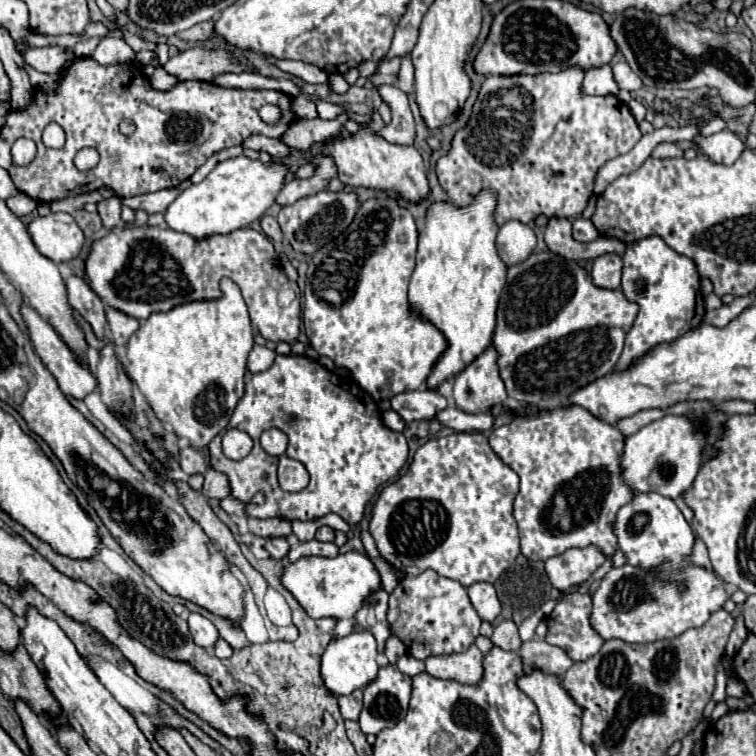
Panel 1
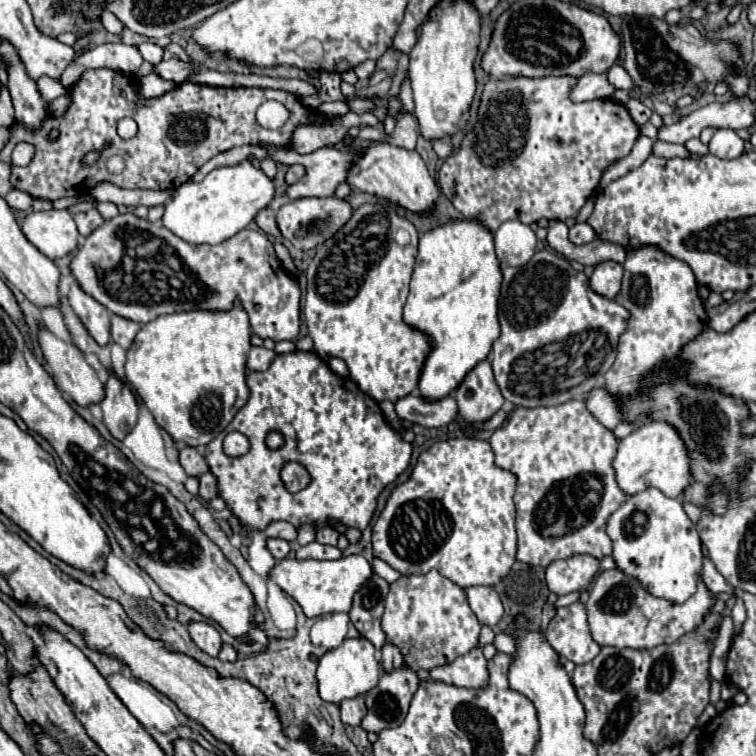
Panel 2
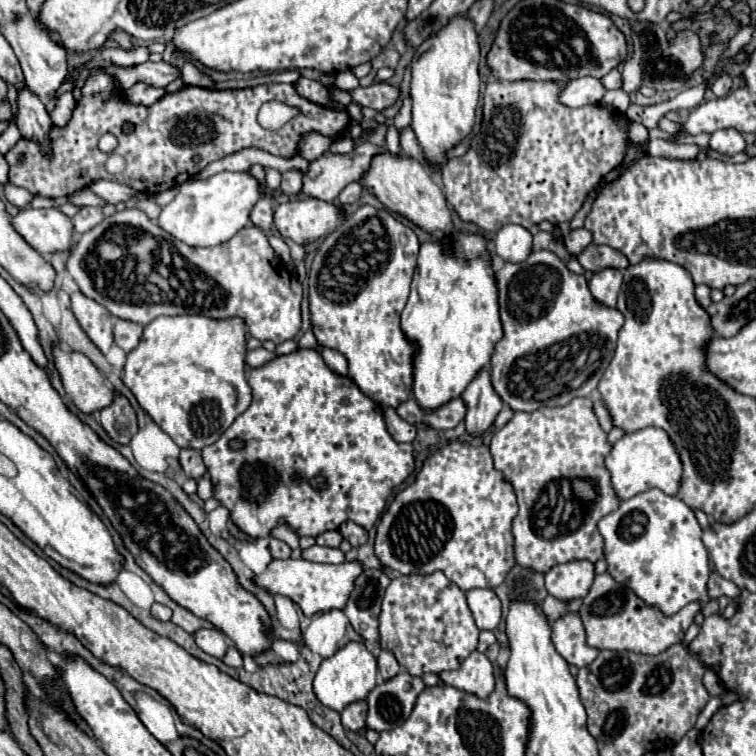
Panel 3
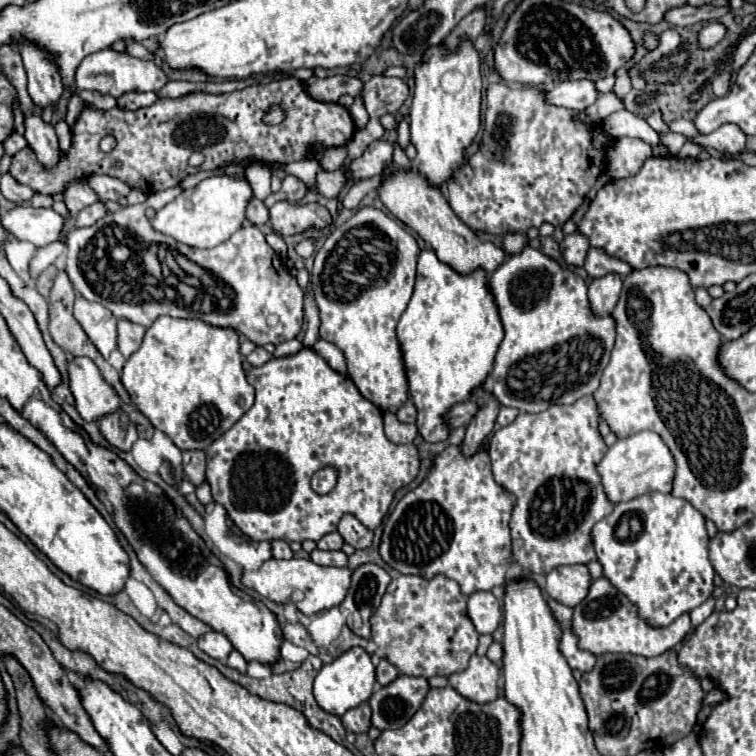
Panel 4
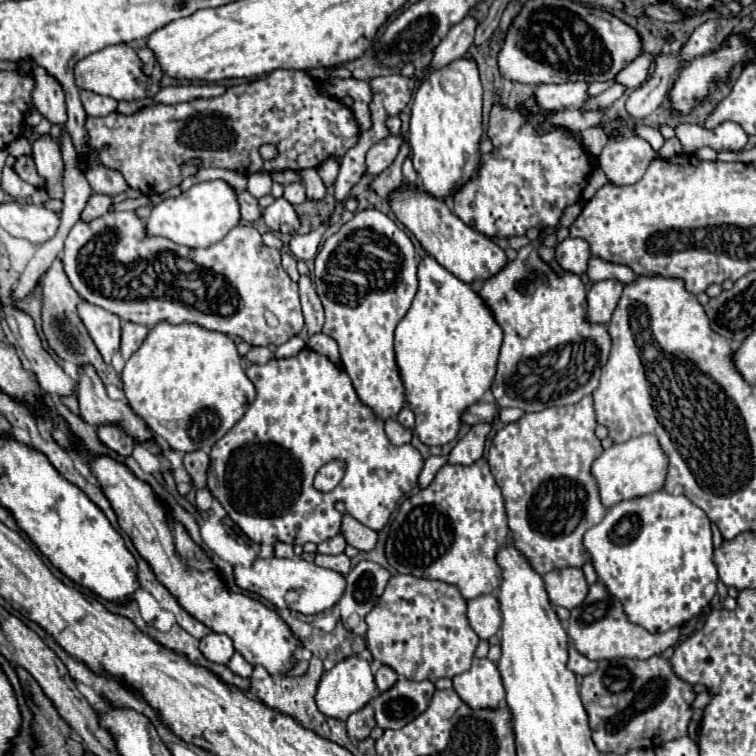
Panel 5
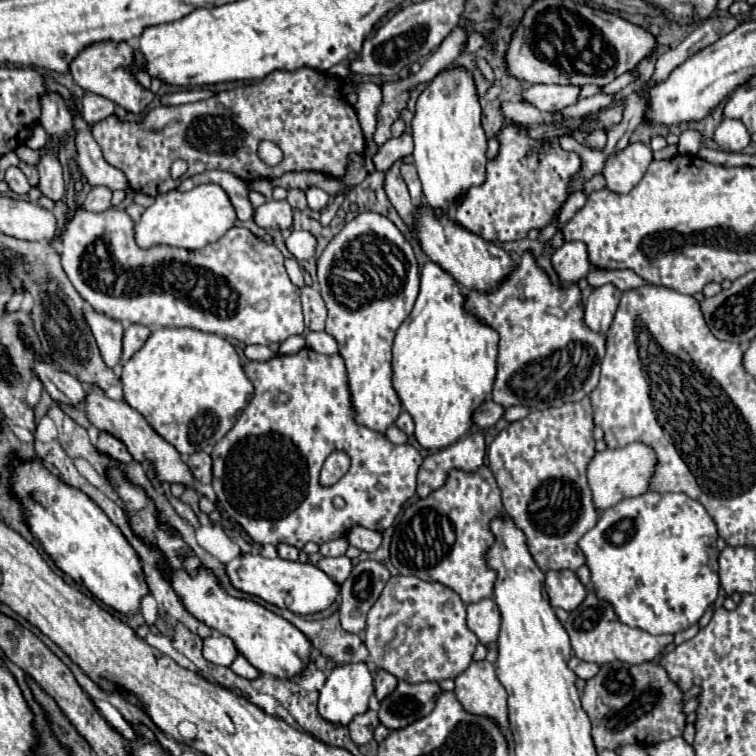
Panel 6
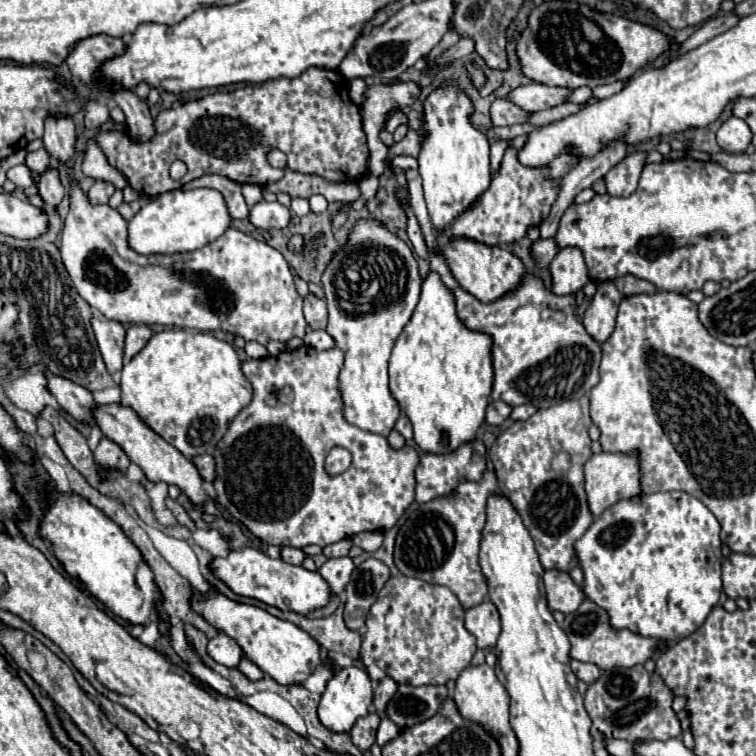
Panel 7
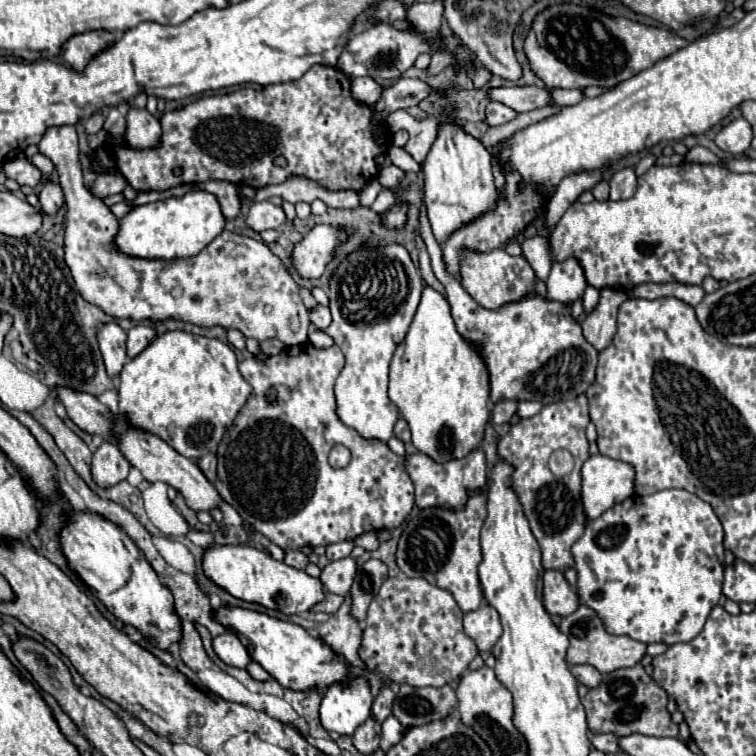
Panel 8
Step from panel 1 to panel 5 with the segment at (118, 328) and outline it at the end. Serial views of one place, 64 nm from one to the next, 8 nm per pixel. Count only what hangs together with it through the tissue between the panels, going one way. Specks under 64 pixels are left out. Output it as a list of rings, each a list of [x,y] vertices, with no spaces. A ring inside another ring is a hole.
[[[126,322],[122,326],[122,340],[120,340],[120,352],[122,358],[128,360],[132,356],[132,352],[136,352],[136,348],[140,348],[140,344],[144,342],[144,336],[148,334],[148,328],[142,324],[134,324],[134,322]]]

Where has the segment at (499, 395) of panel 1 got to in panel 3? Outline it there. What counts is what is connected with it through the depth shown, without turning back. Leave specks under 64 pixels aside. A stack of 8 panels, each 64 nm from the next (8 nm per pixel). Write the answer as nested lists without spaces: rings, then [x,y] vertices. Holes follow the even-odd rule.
[[[484,366],[472,378],[468,388],[462,392],[462,400],[464,400],[466,408],[468,408],[468,412],[464,416],[466,430],[470,434],[486,432],[492,426],[496,414],[500,412],[500,408],[504,404],[500,400],[500,396],[496,396],[496,390],[492,388],[488,366]]]

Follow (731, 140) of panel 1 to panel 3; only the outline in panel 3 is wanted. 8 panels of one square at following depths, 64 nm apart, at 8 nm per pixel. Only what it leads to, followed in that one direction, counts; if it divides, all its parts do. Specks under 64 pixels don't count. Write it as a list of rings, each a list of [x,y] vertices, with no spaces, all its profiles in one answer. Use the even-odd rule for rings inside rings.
[[[726,128],[726,130],[718,130],[712,134],[710,138],[710,150],[726,154],[726,156],[734,156],[738,152],[744,150],[744,138],[738,130],[734,128]]]

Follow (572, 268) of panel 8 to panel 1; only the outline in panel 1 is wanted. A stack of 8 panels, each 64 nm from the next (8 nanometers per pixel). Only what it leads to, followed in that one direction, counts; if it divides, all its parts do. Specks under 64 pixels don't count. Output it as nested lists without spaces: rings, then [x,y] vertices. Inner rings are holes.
[[[576,218],[572,222],[572,234],[578,242],[592,242],[600,236],[600,232],[592,224],[592,220],[586,220],[586,218]]]

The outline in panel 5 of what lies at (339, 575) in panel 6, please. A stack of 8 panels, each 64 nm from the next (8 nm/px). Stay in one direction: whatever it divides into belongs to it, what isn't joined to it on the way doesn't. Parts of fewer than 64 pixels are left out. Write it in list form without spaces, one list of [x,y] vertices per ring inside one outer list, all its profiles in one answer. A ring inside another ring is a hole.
[[[316,552],[314,564],[316,564],[316,566],[322,566],[322,568],[336,570],[336,572],[342,572],[342,574],[348,574],[348,572],[350,572],[350,558],[348,558],[346,554],[328,556],[328,554],[320,554],[320,552]]]

